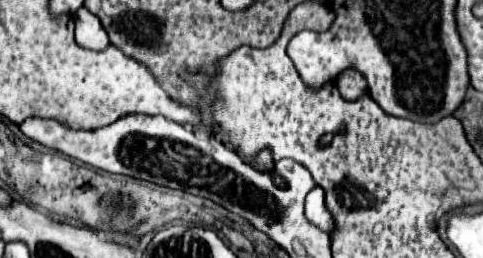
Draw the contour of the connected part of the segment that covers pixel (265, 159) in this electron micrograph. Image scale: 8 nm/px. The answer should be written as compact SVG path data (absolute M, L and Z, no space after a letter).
M264 150L262 154L258 154L258 158L256 158L256 162L252 164L256 170L264 170L264 172L270 172L272 168L274 168L274 164L272 164L272 156L270 156L270 152L268 150Z

